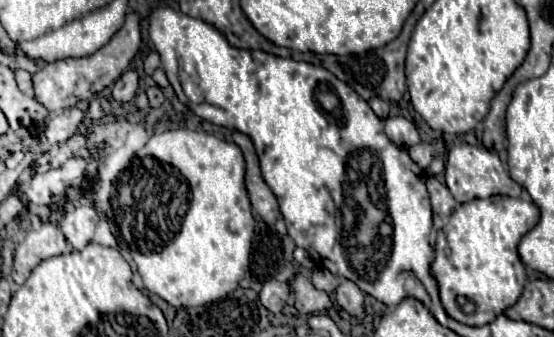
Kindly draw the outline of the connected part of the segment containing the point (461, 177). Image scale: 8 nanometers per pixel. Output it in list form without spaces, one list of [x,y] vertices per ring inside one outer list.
[[[458,144],[448,150],[446,158],[446,186],[456,198],[456,202],[470,202],[474,198],[490,198],[494,194],[504,194],[504,196],[520,196],[522,186],[514,182],[506,168],[502,166],[500,158],[496,152],[490,152],[482,146],[470,146],[470,144]]]

